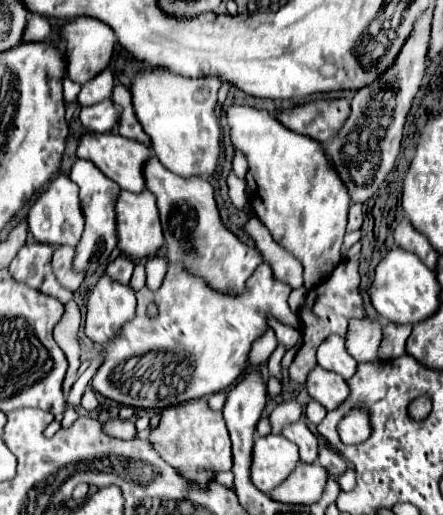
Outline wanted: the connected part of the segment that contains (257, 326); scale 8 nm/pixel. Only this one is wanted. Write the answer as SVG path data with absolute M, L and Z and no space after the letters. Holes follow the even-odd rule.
M261 263L257 271L249 277L247 289L241 295L223 295L213 291L201 277L195 277L181 269L181 265L169 265L163 285L157 291L149 291L143 287L137 291L137 315L133 321L129 321L121 333L103 345L103 363L97 369L97 373L91 379L91 387L101 393L103 397L109 397L117 403L131 405L131 407L173 407L177 403L193 401L207 397L211 393L223 391L229 385L233 385L247 365L247 355L251 351L251 343L261 337L267 329L265 315L275 315L281 323L295 327L297 315L289 309L287 297L291 293L291 287L287 283L281 283L273 279L273 273L267 263ZM147 305L157 305L157 315L147 315Z

